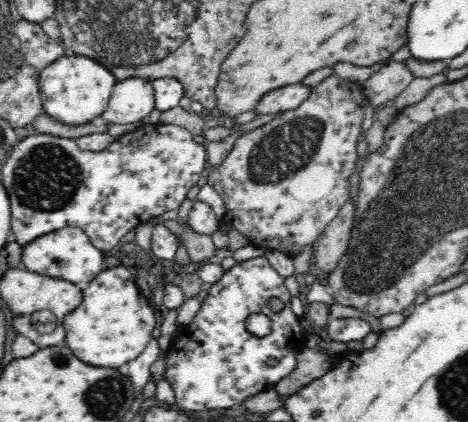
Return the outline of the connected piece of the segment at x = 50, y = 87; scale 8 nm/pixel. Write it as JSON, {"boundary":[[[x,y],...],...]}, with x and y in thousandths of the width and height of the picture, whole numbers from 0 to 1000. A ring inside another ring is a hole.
{"boundary":[[[135,128],[83,175],[81,213],[92,265],[122,289],[152,299],[169,299],[186,289],[214,291],[216,270],[229,258],[229,242],[250,192],[252,187],[237,175],[224,152],[171,128],[150,135]]]}

